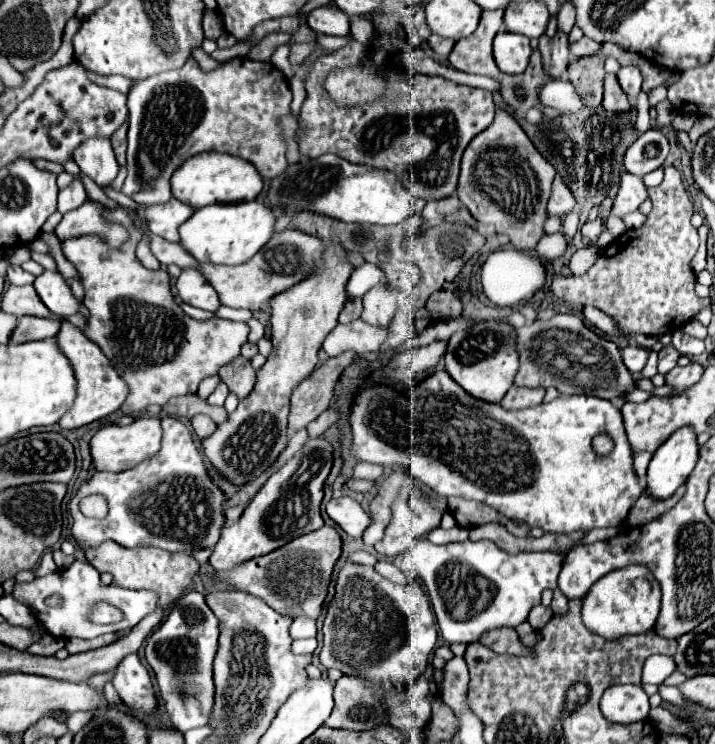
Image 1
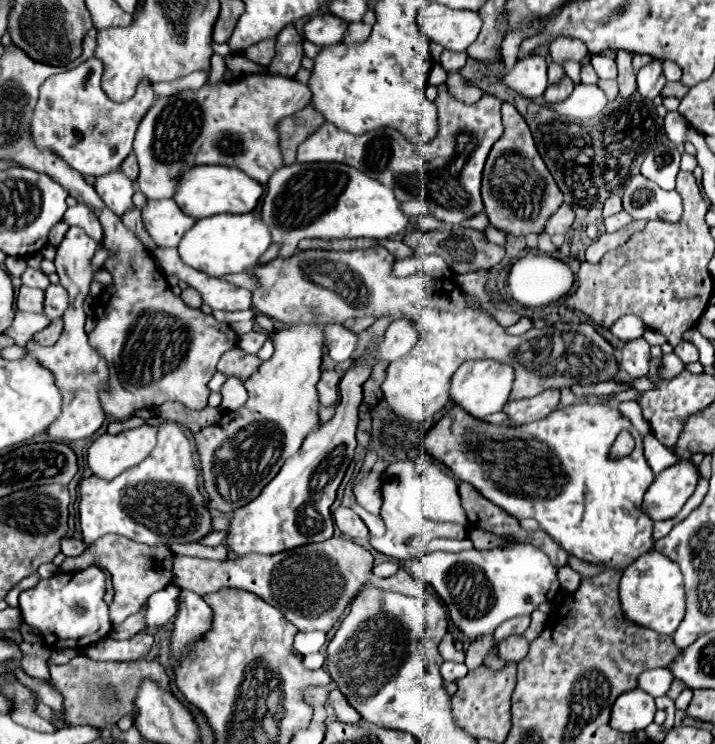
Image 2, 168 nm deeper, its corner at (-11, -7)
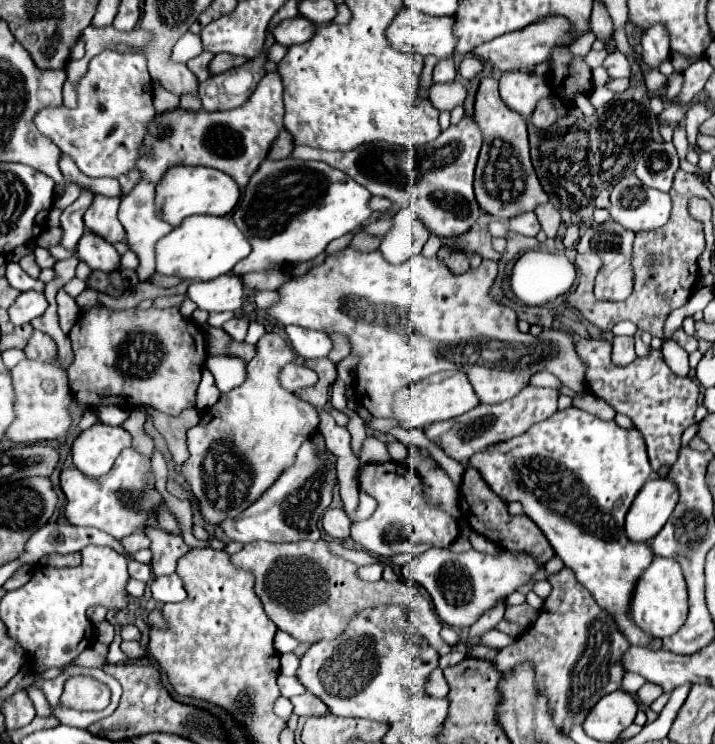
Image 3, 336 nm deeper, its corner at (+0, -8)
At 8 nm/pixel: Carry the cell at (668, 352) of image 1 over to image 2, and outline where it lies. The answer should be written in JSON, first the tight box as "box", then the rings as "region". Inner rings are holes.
{"box":[674,341,698,363],"region":[[[682,341],[678,347],[674,347],[674,353],[676,353],[684,363],[698,361],[698,349],[696,349],[690,341]]]}

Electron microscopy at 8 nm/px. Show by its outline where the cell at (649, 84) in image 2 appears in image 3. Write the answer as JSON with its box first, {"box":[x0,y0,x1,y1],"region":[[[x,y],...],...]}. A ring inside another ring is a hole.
{"box":[641,24,669,70],"region":[[[655,24],[641,36],[641,46],[643,46],[643,52],[641,52],[643,66],[657,70],[661,66],[661,62],[665,62],[669,58],[667,30],[661,28],[661,24]]]}

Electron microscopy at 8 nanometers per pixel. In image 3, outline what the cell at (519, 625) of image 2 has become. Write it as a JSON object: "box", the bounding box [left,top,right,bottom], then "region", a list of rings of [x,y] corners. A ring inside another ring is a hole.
{"box":[505,604,537,628],"region":[[[521,604],[521,606],[509,606],[505,608],[505,620],[515,622],[523,628],[529,628],[529,624],[533,624],[533,620],[537,618],[537,610],[533,610],[529,604]]]}

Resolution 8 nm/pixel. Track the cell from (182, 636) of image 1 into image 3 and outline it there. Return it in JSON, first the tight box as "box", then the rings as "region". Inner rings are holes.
{"box":[151,574,187,604],"region":[[[177,574],[153,578],[151,592],[153,592],[153,600],[161,600],[161,602],[175,602],[177,604],[187,598],[183,582]]]}

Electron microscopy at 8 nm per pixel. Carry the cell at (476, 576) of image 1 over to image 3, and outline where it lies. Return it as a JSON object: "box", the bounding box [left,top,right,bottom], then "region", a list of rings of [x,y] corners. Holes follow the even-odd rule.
{"box":[403,548,541,630],"region":[[[429,548],[427,552],[413,556],[413,560],[403,566],[403,576],[411,582],[421,584],[429,592],[437,616],[447,626],[455,630],[467,630],[479,620],[479,616],[485,614],[485,610],[531,584],[539,568],[541,566],[533,560],[533,556],[529,556],[529,552],[513,554],[509,550],[501,550],[497,556],[489,556],[477,550],[457,554],[451,550]]]}

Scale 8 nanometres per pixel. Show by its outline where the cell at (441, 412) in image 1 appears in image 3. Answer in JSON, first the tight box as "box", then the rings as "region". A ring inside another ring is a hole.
{"box":[469,406,653,646],"region":[[[571,406],[567,410],[557,410],[541,424],[533,424],[533,428],[513,440],[493,444],[485,452],[473,454],[469,458],[469,466],[477,468],[485,484],[489,484],[497,496],[503,496],[507,504],[519,502],[523,506],[523,514],[527,514],[539,526],[555,554],[567,568],[575,572],[577,580],[597,598],[599,606],[615,616],[621,632],[633,646],[651,644],[651,636],[635,626],[635,622],[627,616],[635,582],[653,560],[649,546],[629,540],[623,530],[625,514],[635,494],[651,474],[651,464],[647,462],[647,450],[639,430],[619,428],[615,422],[599,420],[593,414]]]}

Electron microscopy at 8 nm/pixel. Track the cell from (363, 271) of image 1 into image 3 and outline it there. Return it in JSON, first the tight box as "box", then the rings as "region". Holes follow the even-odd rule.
{"box":[379,208,429,264],"region":[[[403,208],[393,216],[393,228],[383,236],[379,250],[389,264],[403,264],[405,260],[421,252],[427,238],[429,232],[425,230],[417,214]]]}

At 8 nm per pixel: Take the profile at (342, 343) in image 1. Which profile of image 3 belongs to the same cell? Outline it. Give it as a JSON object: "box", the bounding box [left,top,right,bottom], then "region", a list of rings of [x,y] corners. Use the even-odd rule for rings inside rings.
{"box":[285,326,333,360],"region":[[[287,326],[285,328],[289,340],[291,340],[291,346],[293,350],[311,360],[311,358],[325,358],[329,356],[331,348],[333,348],[333,342],[331,338],[325,334],[325,332],[319,332],[319,330],[305,330],[301,326]]]}

